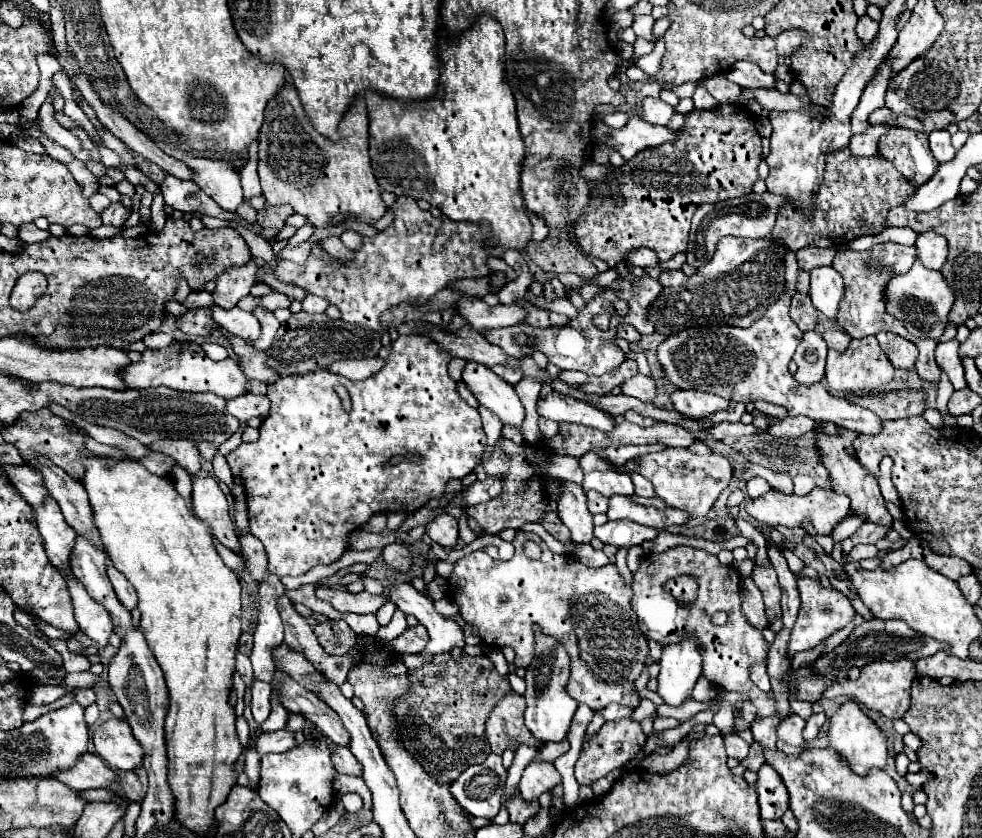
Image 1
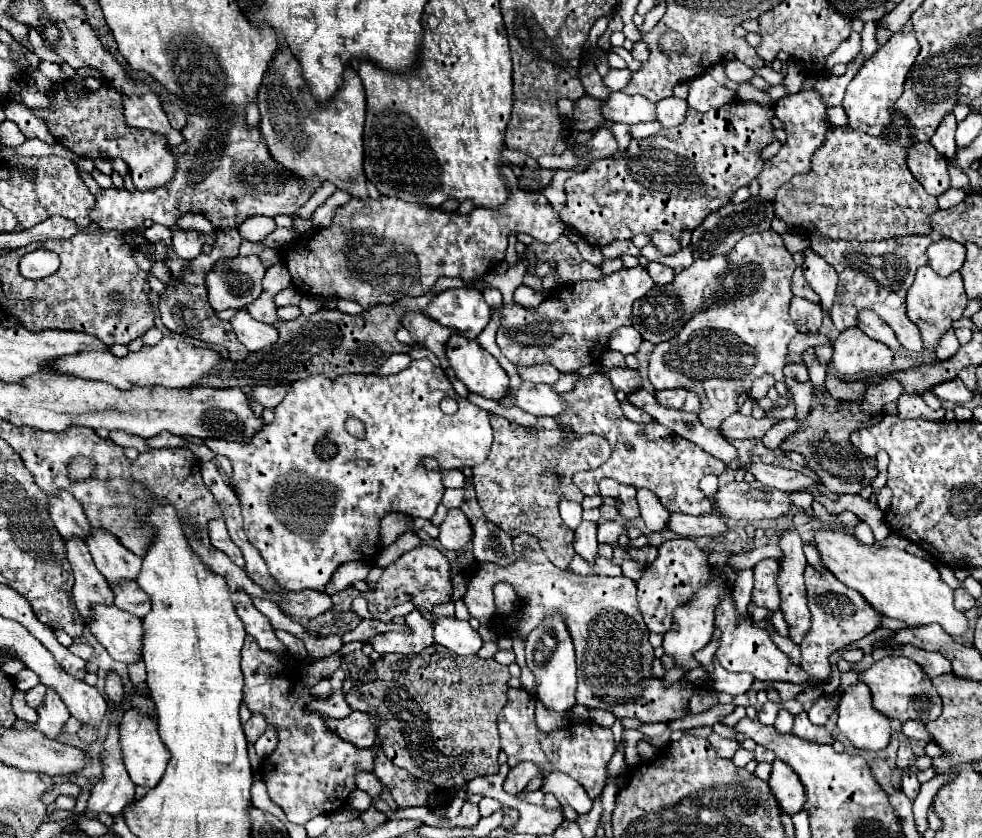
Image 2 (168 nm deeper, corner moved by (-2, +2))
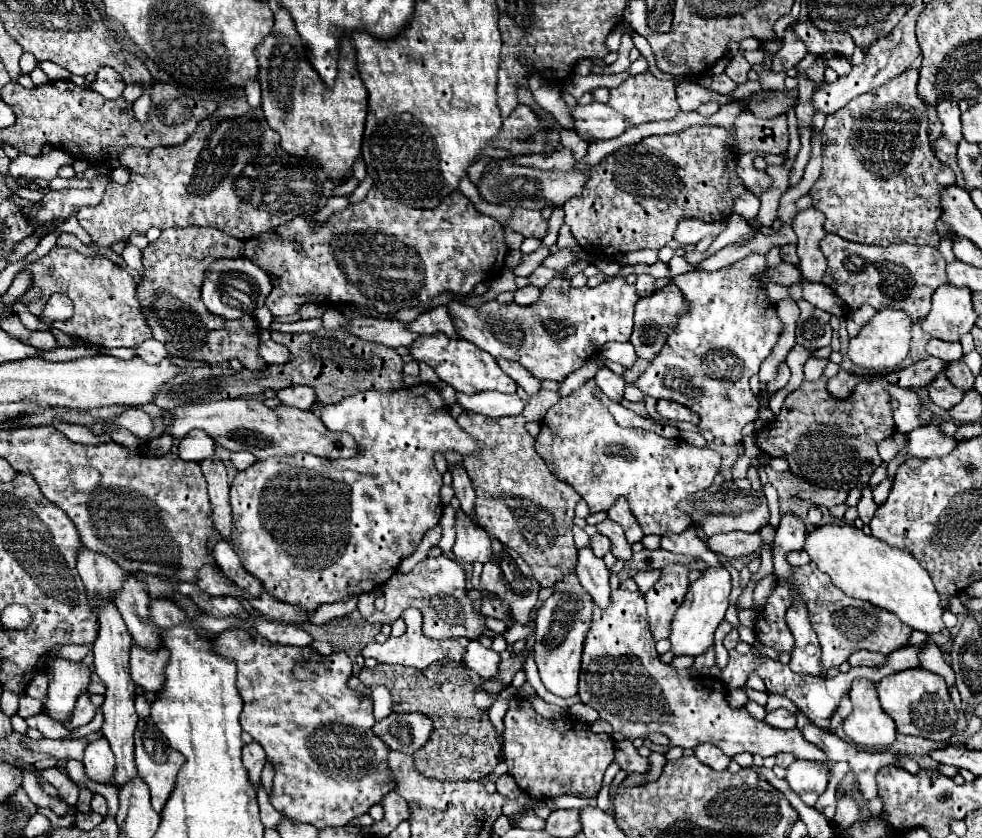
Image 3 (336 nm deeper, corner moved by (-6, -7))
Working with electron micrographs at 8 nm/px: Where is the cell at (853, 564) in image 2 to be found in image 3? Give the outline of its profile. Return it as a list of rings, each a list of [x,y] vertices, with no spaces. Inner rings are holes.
[[[831,523],[813,529],[805,539],[805,551],[813,563],[831,577],[833,585],[849,597],[865,599],[875,607],[887,609],[895,613],[901,623],[927,635],[935,635],[945,629],[941,619],[945,611],[941,607],[941,597],[935,591],[929,573],[911,557],[909,551],[889,547],[887,543],[867,537],[861,529],[845,523]]]

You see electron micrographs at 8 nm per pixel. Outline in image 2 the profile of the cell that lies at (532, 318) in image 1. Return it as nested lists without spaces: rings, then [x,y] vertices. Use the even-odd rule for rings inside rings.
[[[519,286],[513,294],[513,300],[525,308],[537,308],[537,304],[543,302],[543,294],[537,290],[531,290],[529,286]]]

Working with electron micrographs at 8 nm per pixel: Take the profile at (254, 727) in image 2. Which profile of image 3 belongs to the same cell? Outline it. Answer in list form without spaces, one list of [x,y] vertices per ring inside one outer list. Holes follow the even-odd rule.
[[[251,741],[249,745],[243,747],[243,765],[249,771],[253,787],[257,789],[261,781],[261,769],[265,765],[265,751],[261,749],[261,745],[257,745],[257,741]]]

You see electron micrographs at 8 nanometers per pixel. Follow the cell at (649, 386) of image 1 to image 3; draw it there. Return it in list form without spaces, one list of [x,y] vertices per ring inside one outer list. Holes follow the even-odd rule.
[[[601,367],[595,375],[595,381],[599,385],[599,389],[613,401],[621,401],[623,399],[623,391],[625,391],[625,381],[613,373],[611,369],[607,367]]]

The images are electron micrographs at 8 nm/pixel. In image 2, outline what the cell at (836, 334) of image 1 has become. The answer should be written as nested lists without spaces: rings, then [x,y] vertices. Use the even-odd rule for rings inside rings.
[[[809,332],[809,334],[797,334],[791,342],[789,342],[789,364],[791,362],[799,362],[799,356],[805,348],[811,348],[811,346],[819,346],[819,344],[827,344],[829,338],[823,336],[821,332]]]

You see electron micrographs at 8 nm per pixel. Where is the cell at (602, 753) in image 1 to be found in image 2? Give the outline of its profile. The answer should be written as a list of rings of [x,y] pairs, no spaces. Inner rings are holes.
[[[509,688],[507,704],[499,714],[499,736],[501,736],[501,750],[507,754],[507,764],[515,768],[519,762],[535,762],[541,770],[539,774],[527,784],[525,792],[539,790],[541,780],[549,772],[563,772],[575,778],[591,798],[597,798],[607,780],[607,762],[615,752],[611,728],[599,726],[595,722],[589,724],[573,724],[573,728],[561,728],[555,732],[543,732],[535,724],[535,696],[527,694],[521,688]]]

